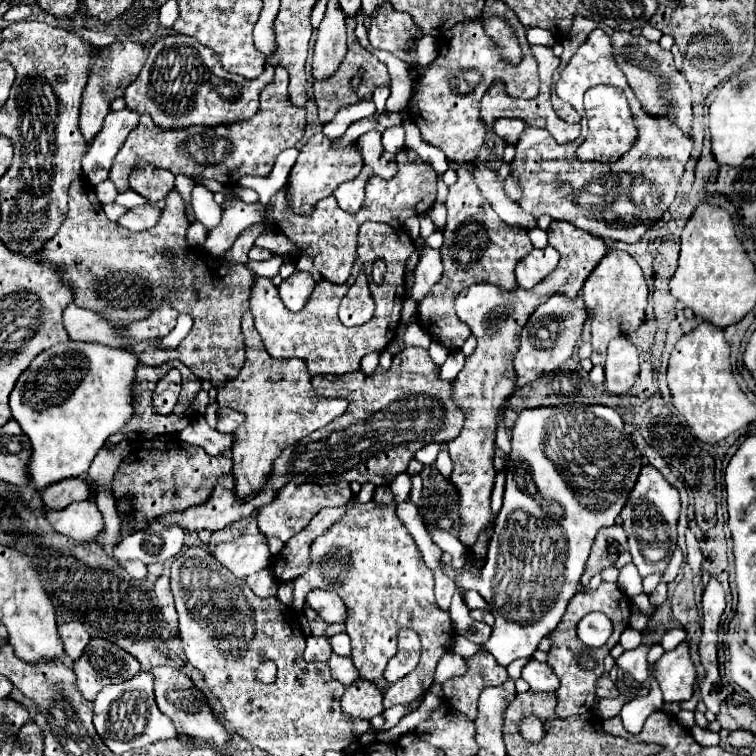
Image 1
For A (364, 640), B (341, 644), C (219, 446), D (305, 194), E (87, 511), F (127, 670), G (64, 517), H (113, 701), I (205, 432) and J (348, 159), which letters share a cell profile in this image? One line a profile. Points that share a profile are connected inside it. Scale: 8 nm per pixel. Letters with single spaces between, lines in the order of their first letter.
A
B
C I
D J
E G
F
H

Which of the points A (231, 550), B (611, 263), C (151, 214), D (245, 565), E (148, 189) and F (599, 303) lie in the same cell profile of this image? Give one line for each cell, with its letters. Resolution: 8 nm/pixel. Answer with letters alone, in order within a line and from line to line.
A D
B F
C
E

